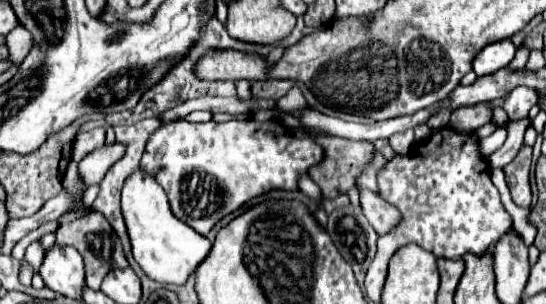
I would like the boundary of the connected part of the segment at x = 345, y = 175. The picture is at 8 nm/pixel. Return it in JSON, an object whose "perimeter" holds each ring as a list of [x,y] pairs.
{"perimeter":[[[299,132],[303,138],[313,138],[323,148],[323,160],[309,168],[309,176],[315,180],[315,184],[321,188],[325,198],[335,198],[339,194],[345,194],[349,188],[355,186],[357,176],[361,174],[361,168],[369,162],[373,144],[369,142],[355,142],[347,138],[335,138],[335,136],[309,136],[307,132]]]}

